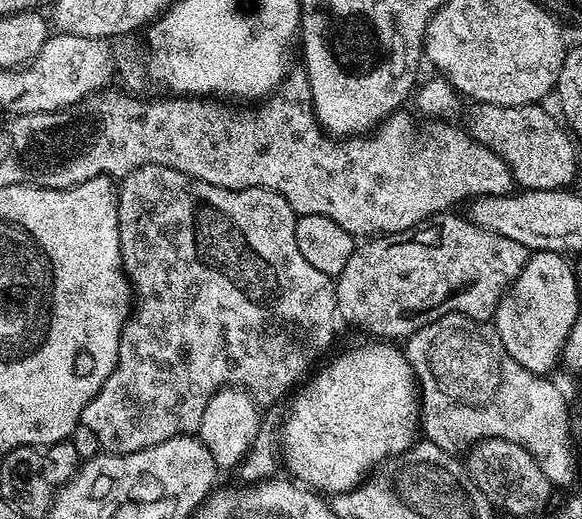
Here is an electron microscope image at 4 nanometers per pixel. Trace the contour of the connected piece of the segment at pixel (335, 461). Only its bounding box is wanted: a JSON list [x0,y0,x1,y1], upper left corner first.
[280,342,420,494]

